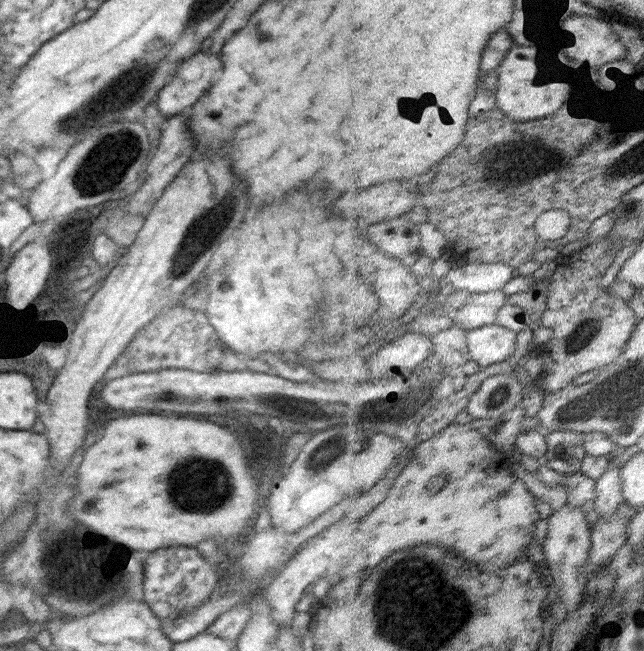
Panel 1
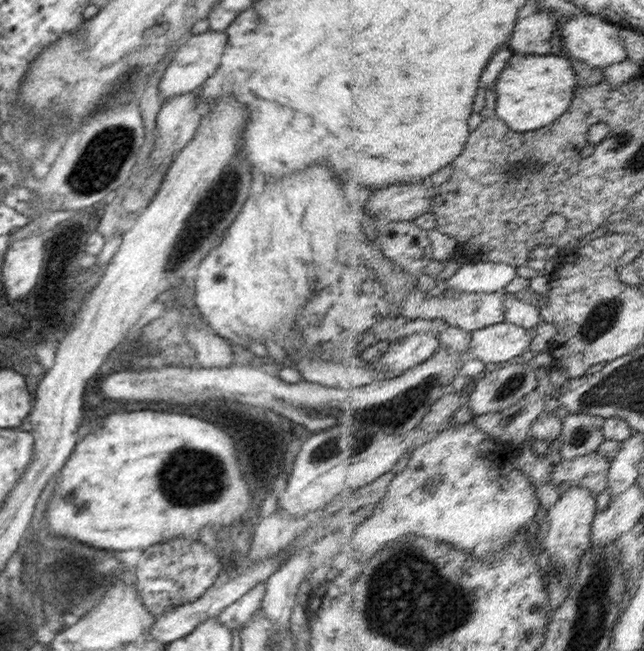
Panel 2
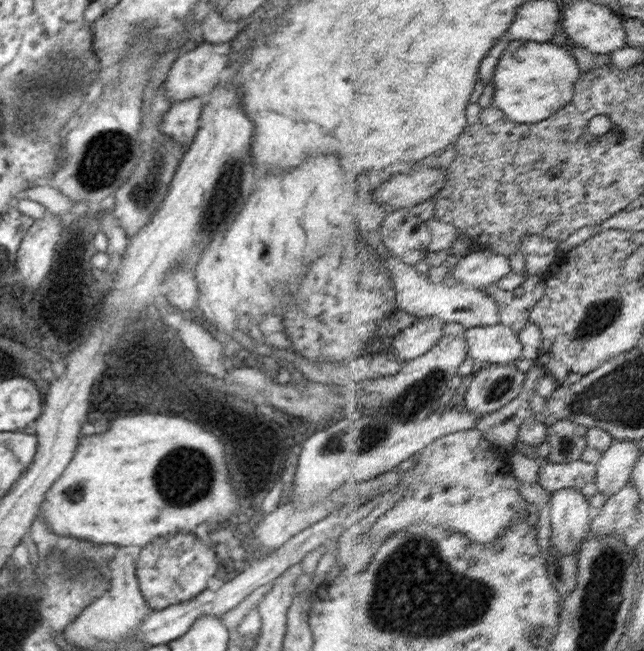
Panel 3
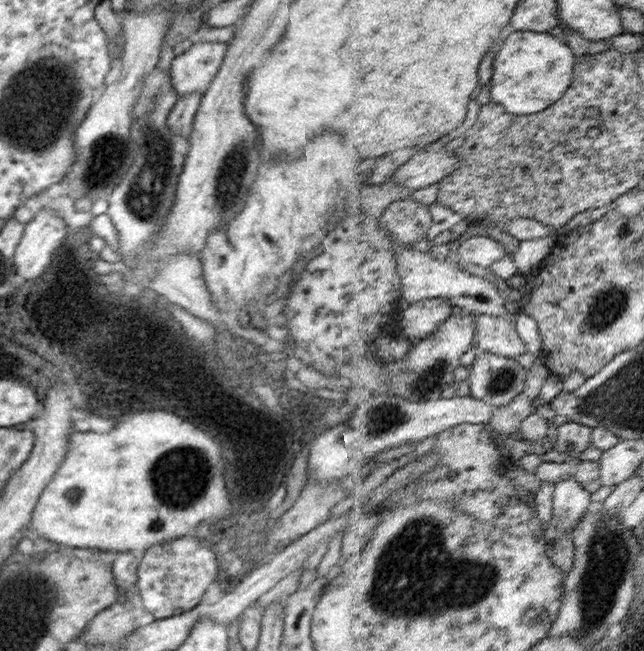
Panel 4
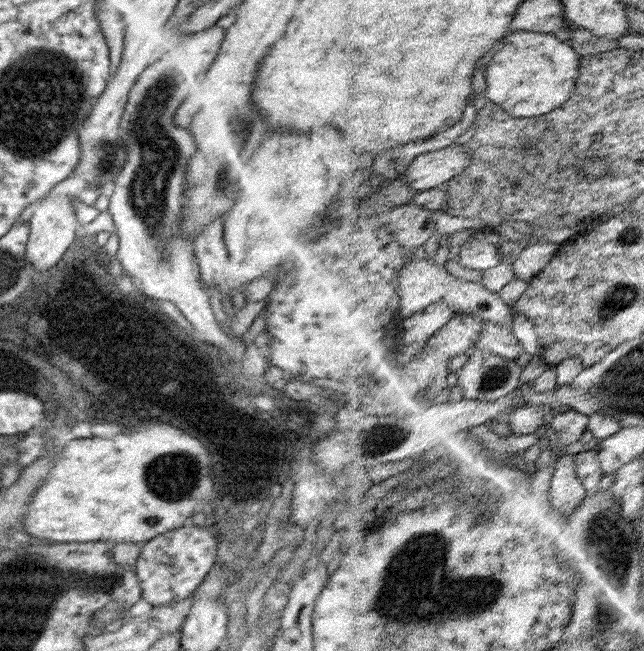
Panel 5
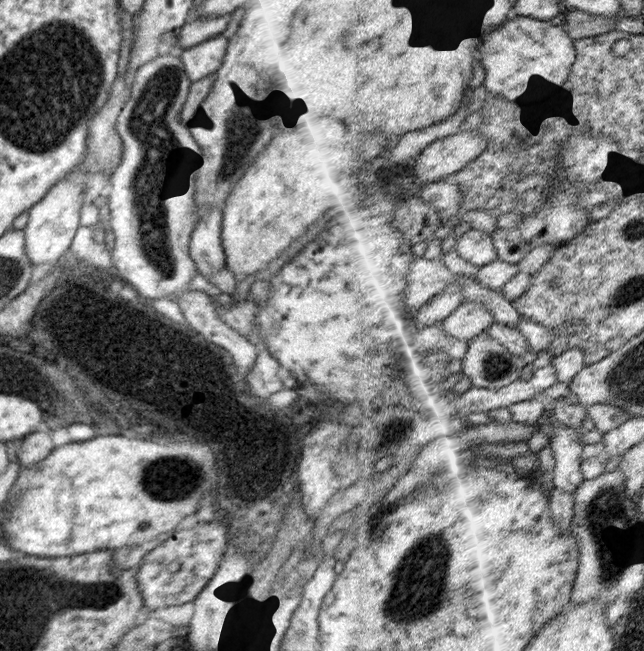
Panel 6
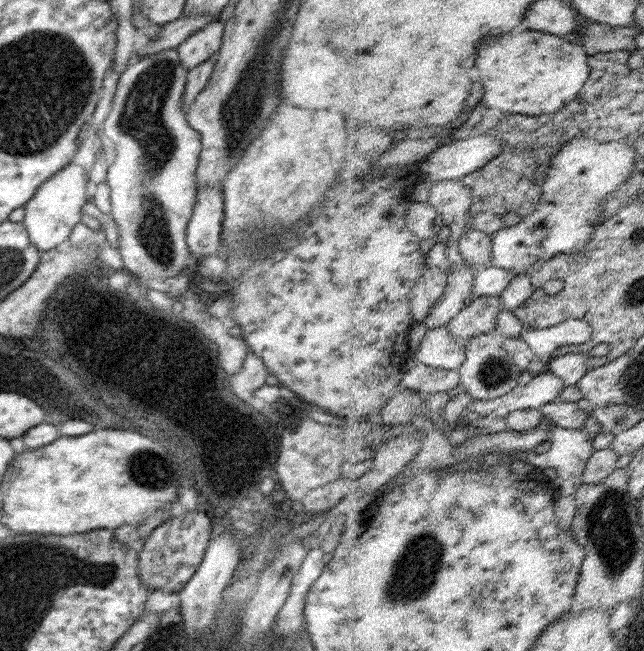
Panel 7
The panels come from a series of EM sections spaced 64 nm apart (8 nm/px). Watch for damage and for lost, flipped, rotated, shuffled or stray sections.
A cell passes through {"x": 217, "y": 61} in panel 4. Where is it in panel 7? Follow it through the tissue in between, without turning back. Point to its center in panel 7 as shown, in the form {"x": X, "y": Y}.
{"x": 200, "y": 47}

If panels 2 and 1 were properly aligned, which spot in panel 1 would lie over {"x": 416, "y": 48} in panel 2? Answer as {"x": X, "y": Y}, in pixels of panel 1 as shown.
{"x": 416, "y": 32}

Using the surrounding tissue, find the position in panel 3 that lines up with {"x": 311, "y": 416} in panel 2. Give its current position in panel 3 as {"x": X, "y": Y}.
{"x": 313, "y": 413}

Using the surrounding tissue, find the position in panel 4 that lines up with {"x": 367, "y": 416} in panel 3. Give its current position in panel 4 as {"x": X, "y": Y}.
{"x": 375, "y": 397}

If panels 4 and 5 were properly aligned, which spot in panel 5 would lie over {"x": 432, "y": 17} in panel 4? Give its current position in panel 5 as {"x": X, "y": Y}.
{"x": 425, "y": 16}

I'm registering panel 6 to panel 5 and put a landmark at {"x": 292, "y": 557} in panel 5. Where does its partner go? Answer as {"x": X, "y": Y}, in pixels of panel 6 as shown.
{"x": 303, "y": 559}

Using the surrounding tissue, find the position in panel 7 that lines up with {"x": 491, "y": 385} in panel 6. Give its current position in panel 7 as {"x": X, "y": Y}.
{"x": 489, "y": 398}

